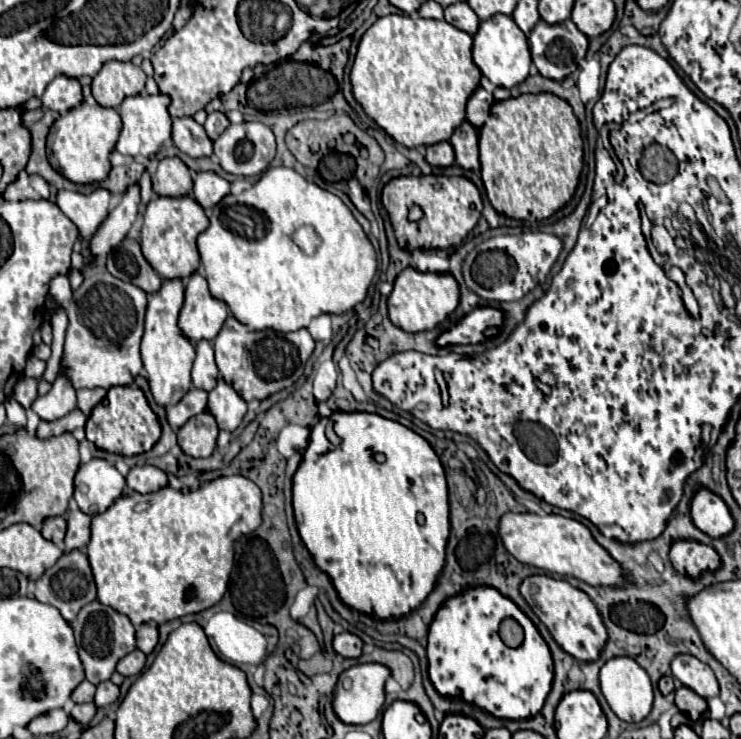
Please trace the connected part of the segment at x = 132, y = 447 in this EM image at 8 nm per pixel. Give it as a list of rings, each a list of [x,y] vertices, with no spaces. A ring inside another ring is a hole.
[[[111,387],[105,395],[105,399],[91,411],[87,419],[87,439],[109,453],[119,453],[119,455],[139,455],[149,451],[161,437],[161,425],[151,409],[145,393],[135,387]]]

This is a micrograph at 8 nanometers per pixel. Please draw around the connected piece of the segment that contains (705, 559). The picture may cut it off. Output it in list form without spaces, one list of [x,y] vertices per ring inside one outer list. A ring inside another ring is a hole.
[[[675,541],[671,547],[671,563],[681,575],[691,575],[699,579],[707,571],[717,571],[721,567],[721,557],[711,545],[697,541]]]

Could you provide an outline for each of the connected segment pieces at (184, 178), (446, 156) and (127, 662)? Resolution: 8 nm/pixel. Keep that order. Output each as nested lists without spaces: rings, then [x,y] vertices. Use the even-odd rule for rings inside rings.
[[[165,157],[159,161],[157,171],[153,173],[155,193],[179,197],[179,195],[187,195],[191,185],[193,185],[191,173],[179,157]]]
[[[441,141],[441,143],[429,145],[429,147],[427,147],[427,155],[425,155],[425,159],[427,159],[427,163],[433,165],[433,167],[449,167],[449,165],[455,161],[451,143]]]
[[[139,649],[131,651],[131,655],[125,655],[125,657],[117,663],[117,671],[119,671],[121,675],[125,675],[125,677],[141,673],[143,667],[145,667],[145,653],[139,651]]]

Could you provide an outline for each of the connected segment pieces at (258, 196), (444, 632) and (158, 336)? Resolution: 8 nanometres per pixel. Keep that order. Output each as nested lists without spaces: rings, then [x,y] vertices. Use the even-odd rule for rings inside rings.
[[[289,167],[267,169],[261,175],[259,183],[243,191],[239,197],[241,205],[253,207],[267,217],[269,225],[261,239],[239,235],[237,223],[231,223],[231,197],[233,195],[225,197],[213,207],[213,215],[209,219],[211,223],[197,237],[197,247],[211,295],[225,301],[231,313],[251,331],[297,331],[301,327],[307,327],[309,321],[321,313],[345,313],[365,299],[369,283],[377,271],[375,251],[349,207],[337,195],[317,187],[315,183],[305,181],[297,171]]]
[[[473,587],[467,589],[443,603],[437,611],[431,627],[429,627],[429,643],[427,643],[428,673],[433,687],[441,697],[461,699],[467,703],[475,703],[479,709],[487,711],[497,719],[531,719],[541,709],[551,691],[553,681],[553,659],[547,643],[539,635],[537,627],[531,619],[507,597],[491,587]],[[505,617],[513,617],[525,631],[525,641],[521,647],[511,649],[499,637],[499,623]]]
[[[165,279],[161,289],[149,295],[149,305],[145,313],[145,333],[141,341],[143,367],[151,385],[155,401],[163,407],[177,403],[191,387],[191,365],[195,359],[195,345],[183,331],[179,331],[179,311],[183,307],[185,287],[181,279]]]

